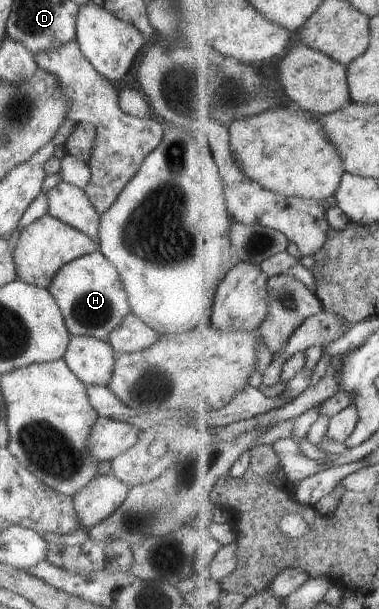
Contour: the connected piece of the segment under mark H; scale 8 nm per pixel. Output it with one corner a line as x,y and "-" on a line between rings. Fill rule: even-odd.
99,251
88,252
58,268
46,289
56,302
70,336
90,336
106,341
110,330
130,313
126,292
116,268

